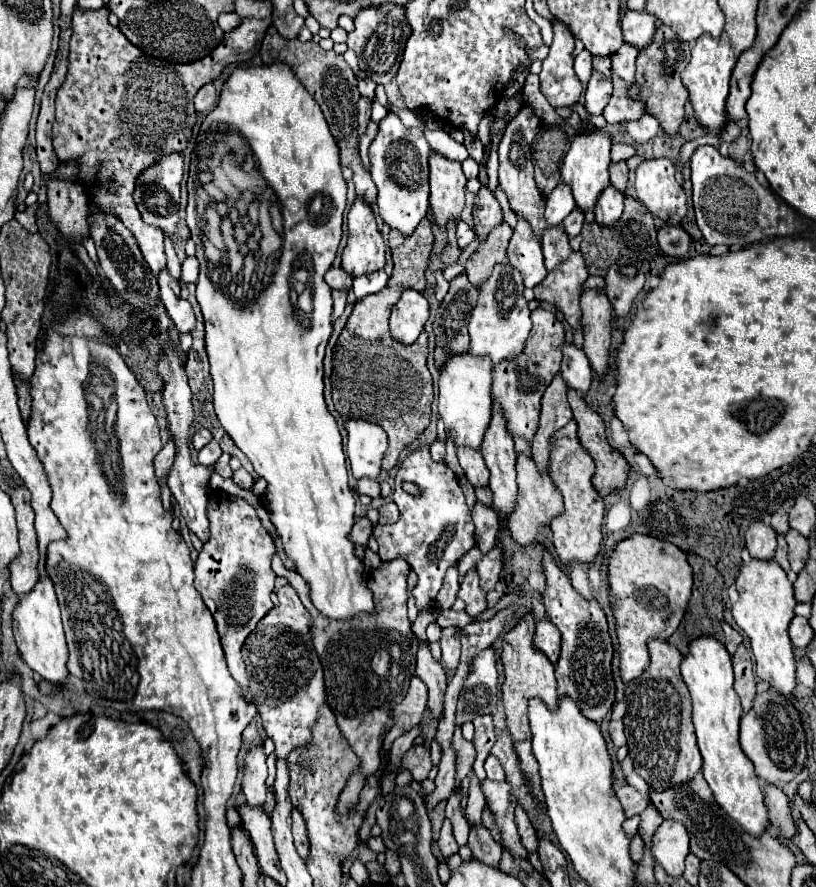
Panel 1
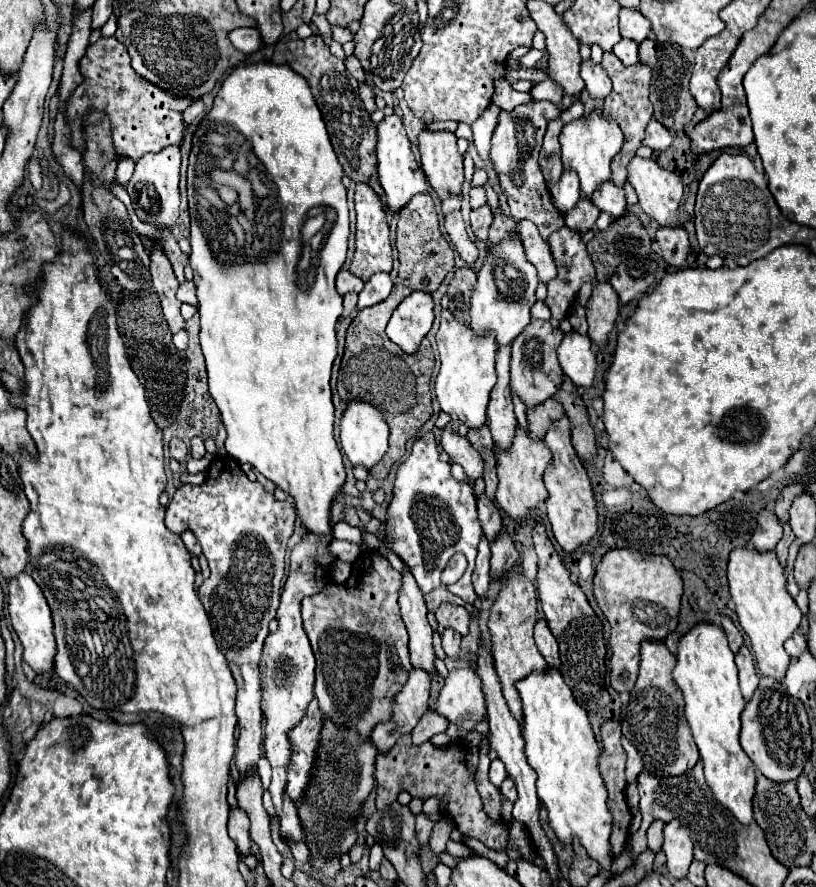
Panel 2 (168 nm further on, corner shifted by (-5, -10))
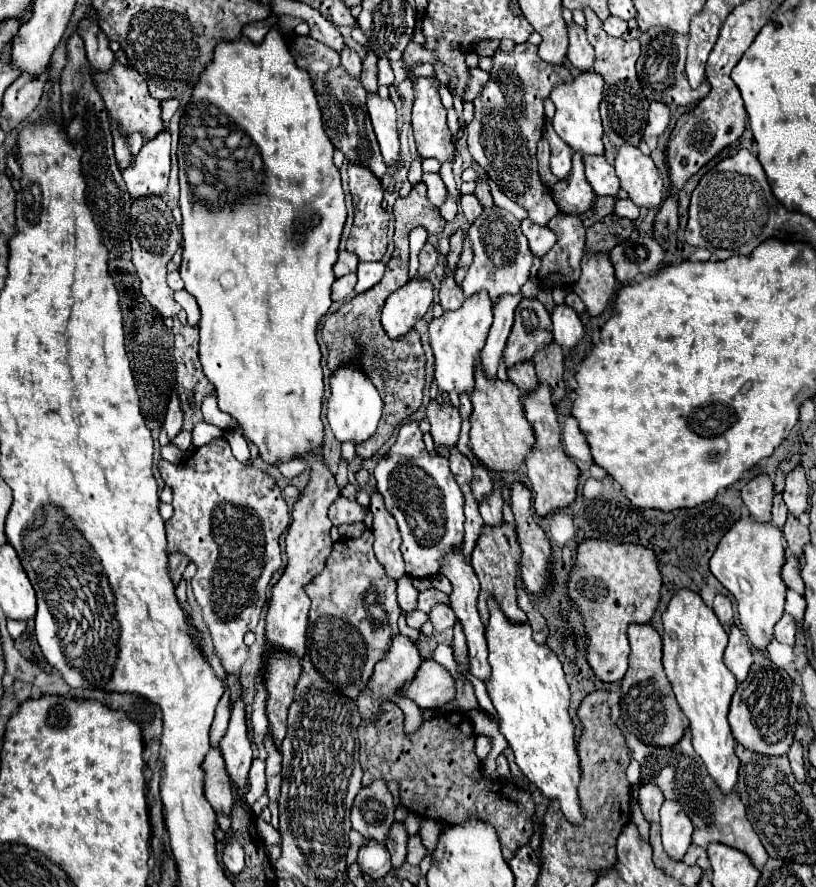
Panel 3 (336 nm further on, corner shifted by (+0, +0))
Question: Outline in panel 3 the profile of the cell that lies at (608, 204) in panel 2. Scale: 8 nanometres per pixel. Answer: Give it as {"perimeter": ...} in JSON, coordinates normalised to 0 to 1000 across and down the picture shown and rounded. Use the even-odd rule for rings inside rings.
{"perimeter":[[[718,178],[718,201],[730,216],[730,221],[755,221],[760,214],[757,198],[752,194],[752,187],[743,183],[743,178]]]}

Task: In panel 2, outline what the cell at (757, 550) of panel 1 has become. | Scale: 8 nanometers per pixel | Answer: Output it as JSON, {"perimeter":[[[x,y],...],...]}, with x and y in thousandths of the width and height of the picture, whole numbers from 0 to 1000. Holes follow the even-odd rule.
{"perimeter":[[[942,575],[930,577],[930,582],[928,582],[928,598],[925,598],[923,607],[920,607],[923,616],[928,620],[933,620],[933,622],[950,620],[950,613],[955,611],[957,604],[960,604],[960,595],[957,595],[955,584],[947,577],[942,577]]]}

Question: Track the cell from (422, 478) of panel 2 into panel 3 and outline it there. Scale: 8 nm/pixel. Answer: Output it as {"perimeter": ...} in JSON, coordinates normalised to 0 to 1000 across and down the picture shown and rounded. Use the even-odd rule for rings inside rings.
{"perimeter":[[[500,476],[490,483],[485,501],[478,505],[478,510],[463,521],[458,530],[461,550],[471,561],[473,575],[483,582],[490,604],[493,604],[493,627],[498,634],[498,647],[507,652],[527,652],[539,647],[542,631],[561,616],[566,616],[569,609],[569,557],[564,548],[556,541],[556,534],[551,532],[549,516],[534,514],[529,516],[520,503],[517,487],[512,483],[512,476]]]}

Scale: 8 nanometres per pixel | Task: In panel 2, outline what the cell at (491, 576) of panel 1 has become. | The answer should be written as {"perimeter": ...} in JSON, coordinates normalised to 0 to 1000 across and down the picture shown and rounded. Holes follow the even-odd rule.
{"perimeter":[[[614,600],[602,611],[602,622],[604,622],[604,627],[602,627],[602,652],[604,654],[614,652],[621,645],[621,640],[626,640],[636,631],[631,611],[621,600]]]}

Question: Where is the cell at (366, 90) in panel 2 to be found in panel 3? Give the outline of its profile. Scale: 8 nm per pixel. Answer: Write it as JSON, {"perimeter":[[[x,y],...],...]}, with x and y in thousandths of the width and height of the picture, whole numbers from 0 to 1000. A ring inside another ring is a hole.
{"perimeter":[[[422,54],[422,59],[417,63],[419,63],[419,72],[422,72],[424,81],[431,88],[441,88],[441,83],[444,83],[444,65],[431,54]]]}

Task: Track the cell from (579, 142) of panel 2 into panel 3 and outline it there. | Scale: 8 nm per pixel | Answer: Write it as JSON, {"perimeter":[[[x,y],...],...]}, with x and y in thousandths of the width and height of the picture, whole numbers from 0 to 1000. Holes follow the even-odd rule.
{"perimeter":[[[723,79],[713,81],[701,92],[694,92],[689,97],[681,97],[676,101],[676,115],[681,120],[681,131],[676,135],[681,151],[711,176],[738,176],[740,174],[740,142],[735,133],[735,115],[740,108],[740,92],[738,88]]]}

